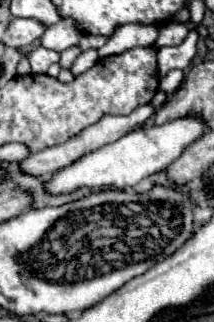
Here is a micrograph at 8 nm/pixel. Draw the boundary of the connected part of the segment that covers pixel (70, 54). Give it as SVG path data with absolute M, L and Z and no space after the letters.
M73 45L73 47L65 49L65 51L61 51L61 61L59 61L59 65L61 65L63 69L71 69L71 65L75 63L75 59L77 59L81 53L83 53L83 51L81 51L79 45Z

